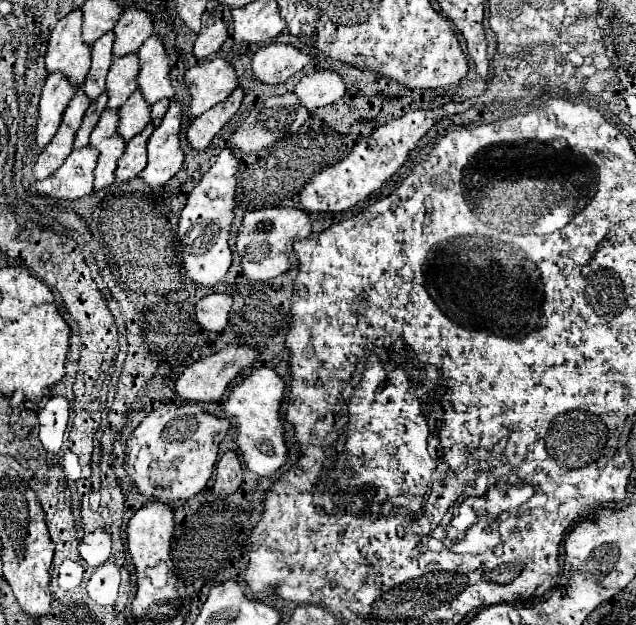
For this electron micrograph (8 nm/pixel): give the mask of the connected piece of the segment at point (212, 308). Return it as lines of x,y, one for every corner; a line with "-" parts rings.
210,294
196,302
196,320
208,332
222,332
228,324
232,298
228,294

